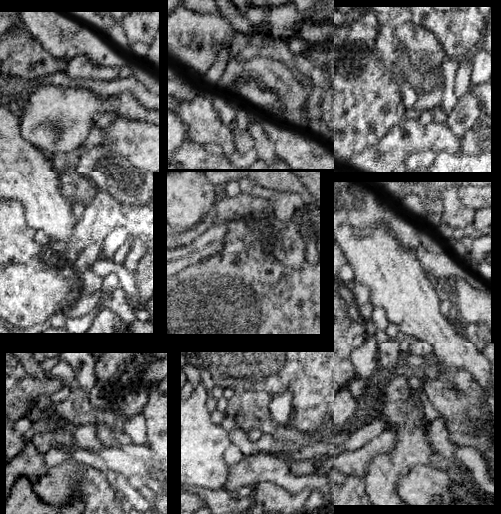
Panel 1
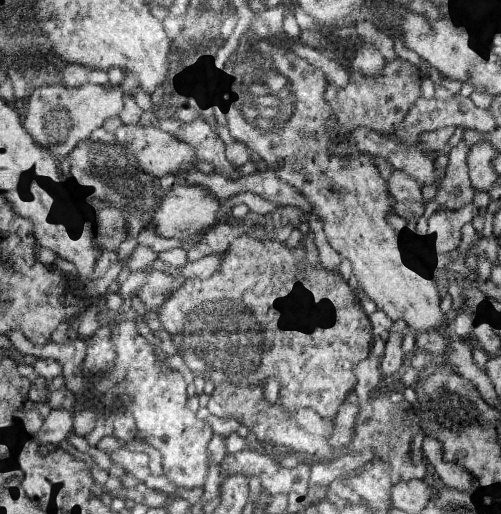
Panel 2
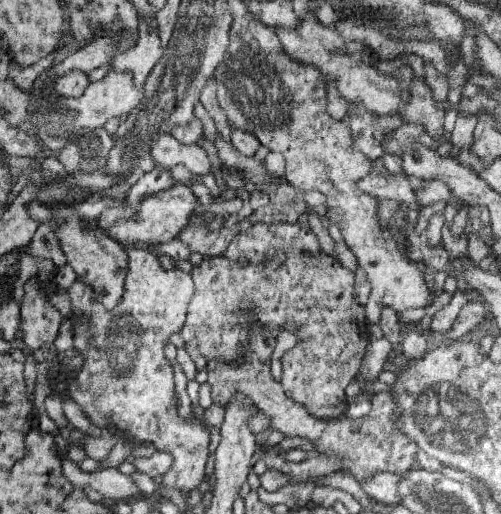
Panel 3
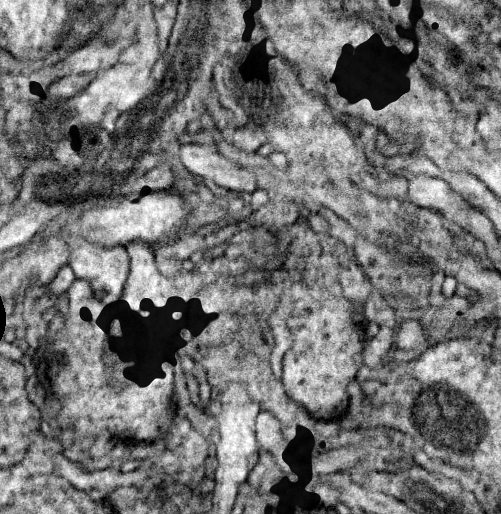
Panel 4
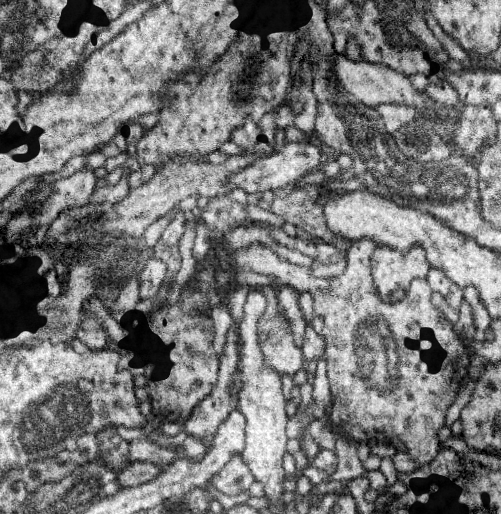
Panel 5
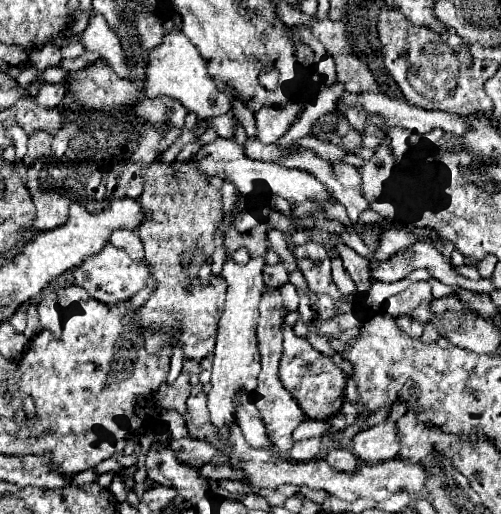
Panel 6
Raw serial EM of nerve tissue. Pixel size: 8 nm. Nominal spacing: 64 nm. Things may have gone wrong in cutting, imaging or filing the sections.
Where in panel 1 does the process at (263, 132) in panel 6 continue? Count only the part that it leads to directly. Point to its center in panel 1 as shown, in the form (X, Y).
(243, 141)

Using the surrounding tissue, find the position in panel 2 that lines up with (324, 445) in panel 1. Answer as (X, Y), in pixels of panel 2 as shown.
(305, 445)

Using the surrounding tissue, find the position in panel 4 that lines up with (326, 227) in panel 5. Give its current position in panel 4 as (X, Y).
(174, 227)

